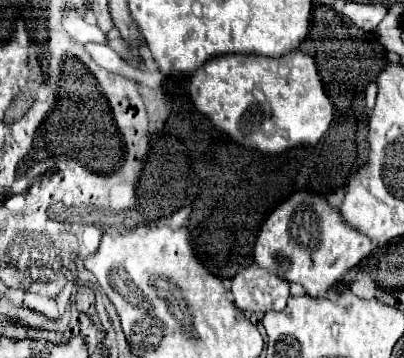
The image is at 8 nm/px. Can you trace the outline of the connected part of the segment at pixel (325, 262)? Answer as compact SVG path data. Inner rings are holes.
M296 191L286 201L282 201L262 223L260 233L254 243L254 259L260 267L272 269L278 273L278 277L286 279L288 283L300 283L304 285L306 293L316 297L322 291L328 289L328 285L334 285L350 267L358 265L368 253L372 251L372 239L360 233L358 229L350 227L344 219L340 209L330 207L328 201L322 195L316 195L312 191Z

